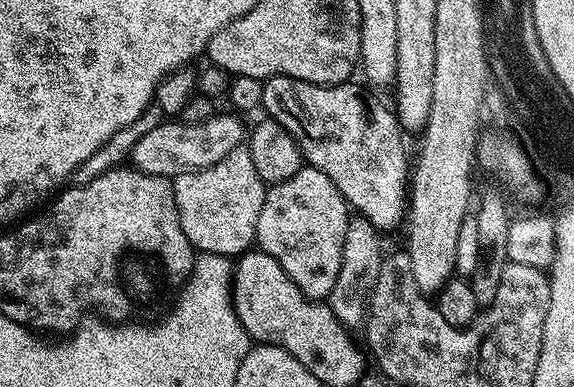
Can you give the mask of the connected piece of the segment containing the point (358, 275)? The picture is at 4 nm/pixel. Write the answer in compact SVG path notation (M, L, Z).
M355 215L346 226L340 274L336 274L336 286L332 286L328 303L338 321L348 330L361 329L365 325L374 289L378 286L378 279L384 275L382 244L378 239L380 239L378 229L374 228L372 222L368 222L363 216Z

